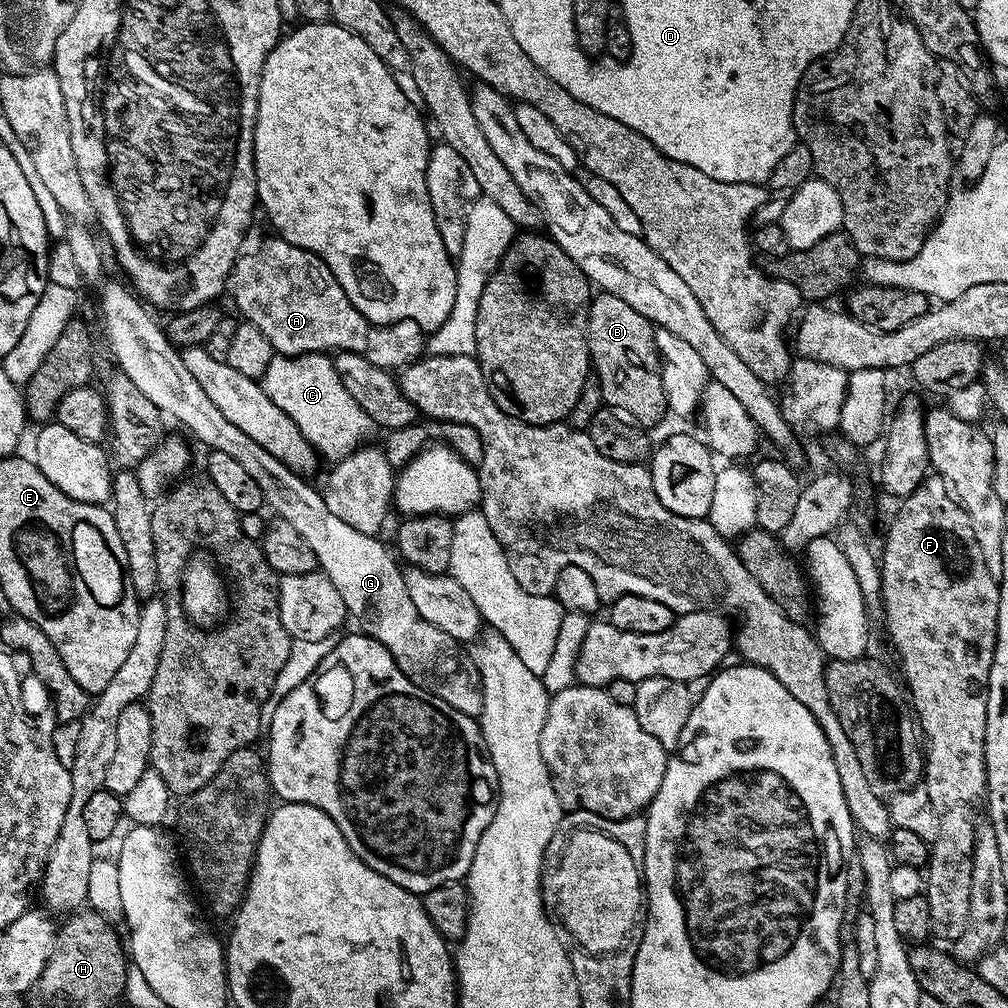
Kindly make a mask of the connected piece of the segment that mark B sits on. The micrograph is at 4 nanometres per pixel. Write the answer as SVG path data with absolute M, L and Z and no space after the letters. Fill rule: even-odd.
M601 291L588 305L588 354L595 379L600 379L605 405L627 414L641 426L656 424L666 416L668 403L660 377L654 325L614 294Z

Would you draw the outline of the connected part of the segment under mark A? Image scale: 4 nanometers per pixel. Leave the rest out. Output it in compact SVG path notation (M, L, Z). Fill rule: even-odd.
M273 238L257 252L241 255L230 277L230 292L247 323L258 326L270 346L282 356L308 352L335 354L366 350L368 319L338 286L328 263L288 240Z

